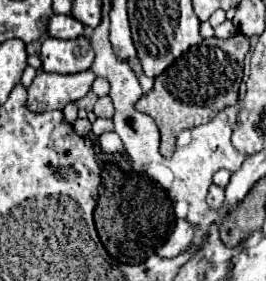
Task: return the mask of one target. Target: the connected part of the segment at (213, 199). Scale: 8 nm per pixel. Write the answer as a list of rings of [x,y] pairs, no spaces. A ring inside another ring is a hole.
[[[211,185],[209,195],[207,195],[207,203],[209,203],[209,207],[211,207],[211,209],[219,211],[219,207],[223,205],[223,189],[221,189],[221,187],[217,187],[217,185]]]

